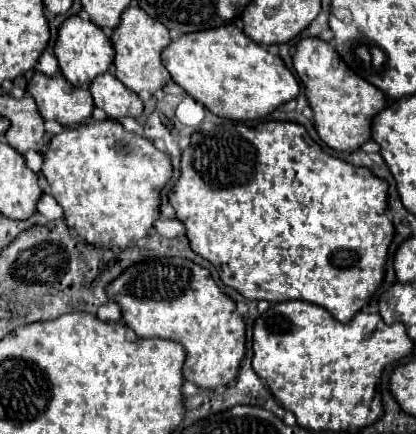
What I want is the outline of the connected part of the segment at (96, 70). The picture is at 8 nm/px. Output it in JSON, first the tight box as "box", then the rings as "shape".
{"box":[55,16,113,88],"shape":[[[71,16],[61,24],[59,38],[55,42],[55,56],[59,60],[61,74],[79,88],[87,88],[97,76],[109,72],[113,66],[111,38],[91,20],[83,20],[79,16]]]}

